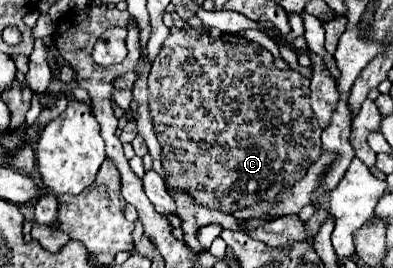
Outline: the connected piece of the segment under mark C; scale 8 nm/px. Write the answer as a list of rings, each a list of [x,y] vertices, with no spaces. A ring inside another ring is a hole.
[[[182,28],[178,32],[172,32],[164,40],[164,44],[162,44],[154,64],[152,64],[152,72],[148,76],[148,88],[150,88],[150,110],[152,110],[154,128],[156,128],[158,140],[160,140],[162,150],[164,150],[162,162],[164,162],[164,168],[172,176],[170,184],[176,186],[176,188],[188,190],[192,194],[192,198],[196,200],[196,204],[204,204],[206,208],[212,208],[212,210],[218,210],[218,212],[224,212],[224,214],[232,214],[232,212],[242,210],[242,208],[246,208],[246,206],[250,206],[258,200],[274,200],[278,192],[292,188],[298,180],[302,180],[306,176],[306,170],[322,154],[322,144],[320,144],[322,128],[320,128],[320,124],[316,124],[316,116],[314,116],[312,106],[310,106],[310,80],[304,78],[296,70],[278,70],[274,66],[272,52],[262,48],[256,42],[250,42],[246,46],[234,44],[234,42],[228,44],[226,40],[210,38],[204,28],[200,28],[200,30]]]

